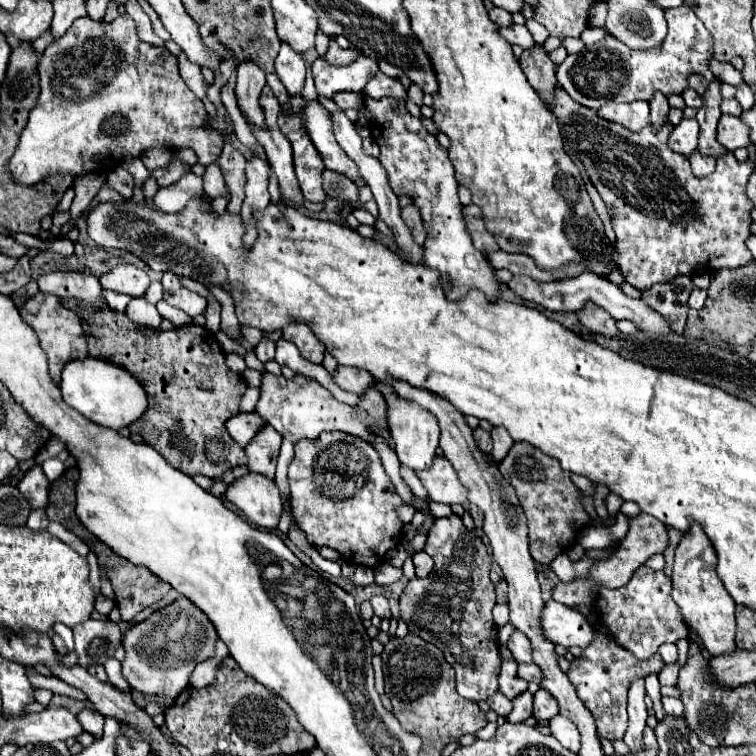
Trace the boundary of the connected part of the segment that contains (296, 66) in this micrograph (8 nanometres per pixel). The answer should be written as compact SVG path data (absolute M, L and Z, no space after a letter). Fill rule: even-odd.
M281 44L279 56L275 58L275 74L283 82L289 96L297 96L305 84L305 64L301 54L293 52L287 44Z

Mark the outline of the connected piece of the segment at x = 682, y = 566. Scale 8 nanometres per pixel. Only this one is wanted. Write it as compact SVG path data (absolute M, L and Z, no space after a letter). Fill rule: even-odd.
M691 522L689 530L683 532L677 548L675 548L675 564L673 564L673 600L677 602L681 616L689 626L693 626L709 650L711 656L721 656L725 652L735 652L733 644L735 636L735 604L721 578L715 572L717 556L715 548L709 544L703 528L697 522Z

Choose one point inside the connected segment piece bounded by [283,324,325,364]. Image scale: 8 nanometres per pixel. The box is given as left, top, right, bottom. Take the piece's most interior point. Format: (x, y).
(310, 346)

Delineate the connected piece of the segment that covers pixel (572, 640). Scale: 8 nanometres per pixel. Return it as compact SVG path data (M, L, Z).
M549 600L545 604L541 614L541 626L543 626L543 634L553 644L561 644L565 648L571 646L587 648L595 638L591 624L579 610L559 604L555 600Z

